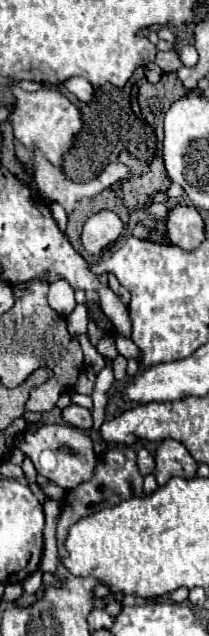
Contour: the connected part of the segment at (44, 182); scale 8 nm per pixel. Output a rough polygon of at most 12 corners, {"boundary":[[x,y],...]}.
{"boundary":[[36,153],[34,181],[40,199],[70,215],[76,201],[94,197],[126,167],[110,163],[96,181],[74,183]]}

